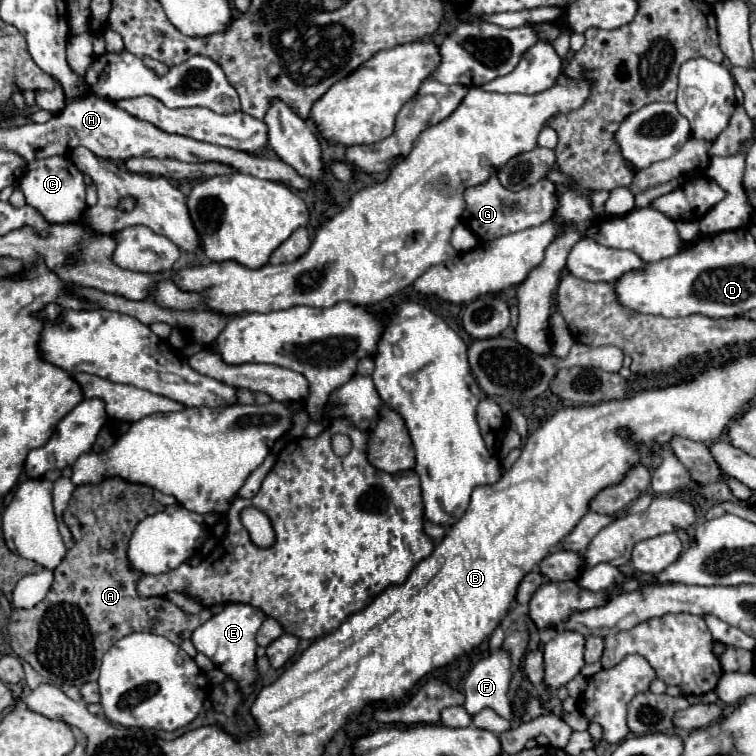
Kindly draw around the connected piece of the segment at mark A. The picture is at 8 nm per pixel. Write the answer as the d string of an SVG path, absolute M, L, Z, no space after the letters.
M120 478L104 480L96 486L76 486L68 508L64 510L64 524L70 528L74 536L74 548L70 548L64 560L54 570L54 582L46 598L34 606L32 610L14 610L8 622L8 638L10 646L26 660L48 684L54 686L76 686L80 688L86 682L94 682L98 678L100 662L104 652L120 638L132 632L152 632L168 638L174 644L182 644L192 636L192 632L204 624L212 612L204 608L200 614L186 614L174 602L164 596L148 596L140 598L138 594L138 580L144 576L142 572L134 570L128 560L128 542L136 524L156 512L162 512L164 506L154 500L152 488L144 484L130 484Z

